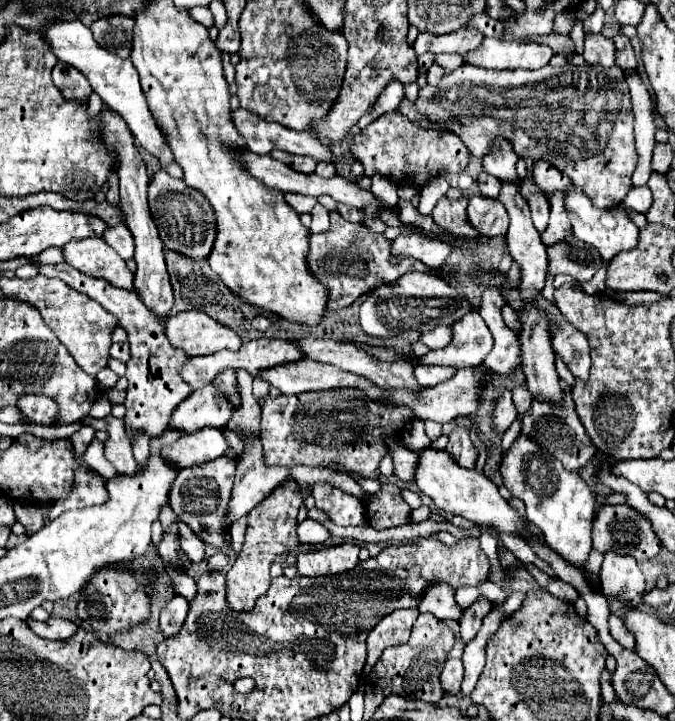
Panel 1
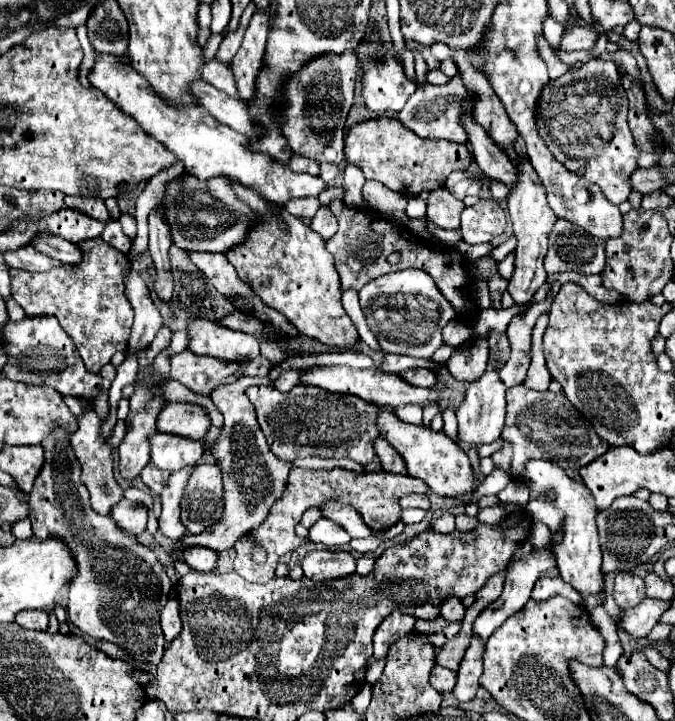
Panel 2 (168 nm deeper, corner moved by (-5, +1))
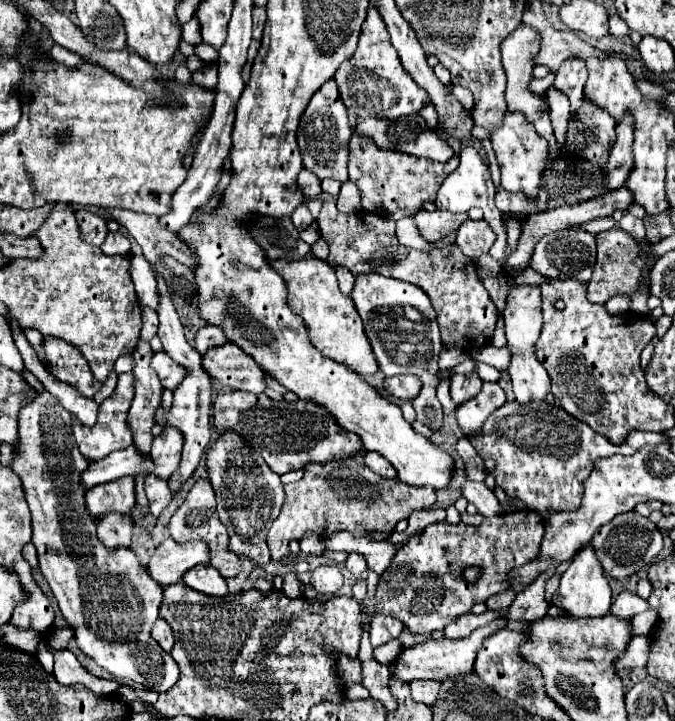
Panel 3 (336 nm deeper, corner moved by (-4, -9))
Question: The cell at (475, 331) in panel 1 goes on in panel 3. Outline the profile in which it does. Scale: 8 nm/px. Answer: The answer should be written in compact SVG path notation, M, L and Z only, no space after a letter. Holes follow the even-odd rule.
M454 374L450 384L450 396L456 402L456 406L460 406L462 402L474 398L480 388L482 388L482 380L478 374L470 374L470 376Z

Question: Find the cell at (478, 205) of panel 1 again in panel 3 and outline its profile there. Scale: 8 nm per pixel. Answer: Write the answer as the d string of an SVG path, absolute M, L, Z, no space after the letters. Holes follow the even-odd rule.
M466 220L458 228L458 236L456 236L456 244L470 258L478 258L486 254L494 244L494 240L496 234L490 230L490 226L484 220Z

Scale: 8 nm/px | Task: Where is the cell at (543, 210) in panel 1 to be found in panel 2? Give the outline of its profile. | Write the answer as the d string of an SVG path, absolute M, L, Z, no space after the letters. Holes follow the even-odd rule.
M529 162L519 164L519 180L515 190L507 198L509 208L509 220L513 224L513 234L517 238L515 248L515 272L509 280L509 294L515 302L525 304L533 298L533 294L541 288L547 274L543 270L543 258L547 254L547 236L551 234L551 228L555 226L555 212L551 212L551 206L547 204L547 194L543 192L543 184L539 184L539 176L535 176L535 170Z

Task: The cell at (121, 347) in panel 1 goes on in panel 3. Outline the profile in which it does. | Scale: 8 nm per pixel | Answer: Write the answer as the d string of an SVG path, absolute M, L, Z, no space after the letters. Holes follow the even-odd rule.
M126 372L126 374L118 376L118 386L116 386L114 394L100 404L98 420L96 420L96 424L92 428L90 426L82 426L78 422L78 418L72 416L72 432L74 432L76 444L78 444L78 448L80 448L80 452L82 452L84 458L88 458L88 460L100 460L100 458L108 456L110 452L124 450L126 446L132 444L132 432L130 432L130 428L126 424L126 410L130 408L132 398L134 398L134 374Z

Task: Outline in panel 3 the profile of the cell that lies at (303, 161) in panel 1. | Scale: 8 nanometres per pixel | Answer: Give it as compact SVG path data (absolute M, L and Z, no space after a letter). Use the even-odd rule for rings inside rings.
M306 168L298 176L298 186L306 198L316 198L318 194L322 194L320 180L316 178L316 174L310 174L310 170L306 170Z

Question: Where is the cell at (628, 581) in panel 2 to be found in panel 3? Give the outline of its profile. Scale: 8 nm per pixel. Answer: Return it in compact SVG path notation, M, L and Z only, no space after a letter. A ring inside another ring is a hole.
M624 590L624 592L620 592L618 598L614 600L610 614L616 616L616 618L622 618L622 620L630 620L630 618L634 618L638 612L644 612L644 610L648 610L648 602L646 602L644 598L640 598L638 594Z

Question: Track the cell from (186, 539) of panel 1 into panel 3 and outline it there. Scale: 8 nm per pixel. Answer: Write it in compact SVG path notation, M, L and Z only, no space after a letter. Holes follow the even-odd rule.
M194 566L194 570L186 572L184 584L190 586L192 590L198 590L200 594L208 594L208 596L222 598L228 594L226 580L212 566Z

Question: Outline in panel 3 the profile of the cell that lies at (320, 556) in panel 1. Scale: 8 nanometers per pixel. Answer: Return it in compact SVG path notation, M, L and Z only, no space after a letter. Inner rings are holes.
M326 564L326 566L320 566L312 572L310 576L310 584L314 586L316 592L320 594L336 594L340 588L342 588L342 572L338 566L332 566L332 564Z

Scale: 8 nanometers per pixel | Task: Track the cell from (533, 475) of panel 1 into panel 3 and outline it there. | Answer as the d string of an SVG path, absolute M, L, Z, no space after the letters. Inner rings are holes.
M586 546L584 550L580 550L574 556L568 570L562 574L560 586L552 598L552 606L560 608L572 616L606 616L610 610L610 604L612 604L612 592L604 578L602 566L600 566L592 546Z

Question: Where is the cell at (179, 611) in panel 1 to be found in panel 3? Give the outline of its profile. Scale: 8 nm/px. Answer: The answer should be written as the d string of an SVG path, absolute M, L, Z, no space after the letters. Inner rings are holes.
M158 618L158 622L152 626L152 638L166 650L170 652L174 646L174 638L172 638L172 628L168 626L166 620Z

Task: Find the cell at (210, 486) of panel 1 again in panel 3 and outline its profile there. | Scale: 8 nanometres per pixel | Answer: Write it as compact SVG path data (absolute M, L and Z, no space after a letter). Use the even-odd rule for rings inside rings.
M206 478L198 480L192 486L192 490L186 496L186 502L172 516L172 520L170 520L170 536L176 542L190 542L190 540L206 542L208 548L210 548L210 566L214 566L224 578L238 576L238 572L242 570L240 558L234 552L230 552L230 548L228 548L228 532L226 532L226 526L218 520L214 490L212 490L212 486L210 486L210 482Z

